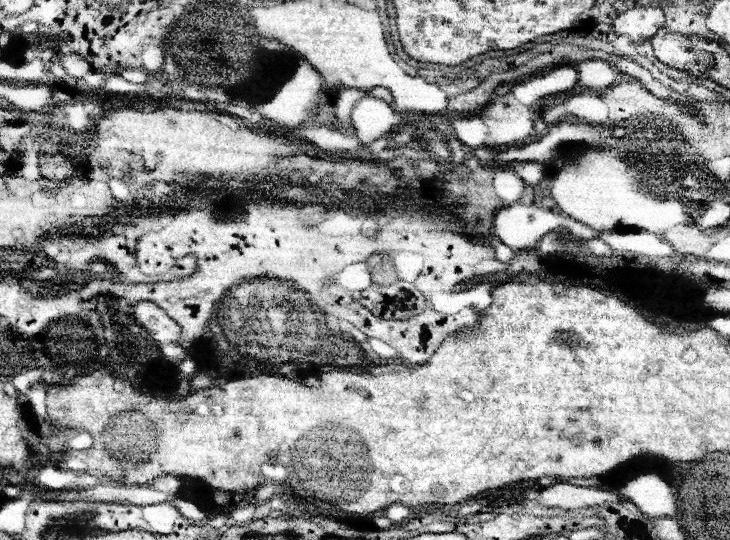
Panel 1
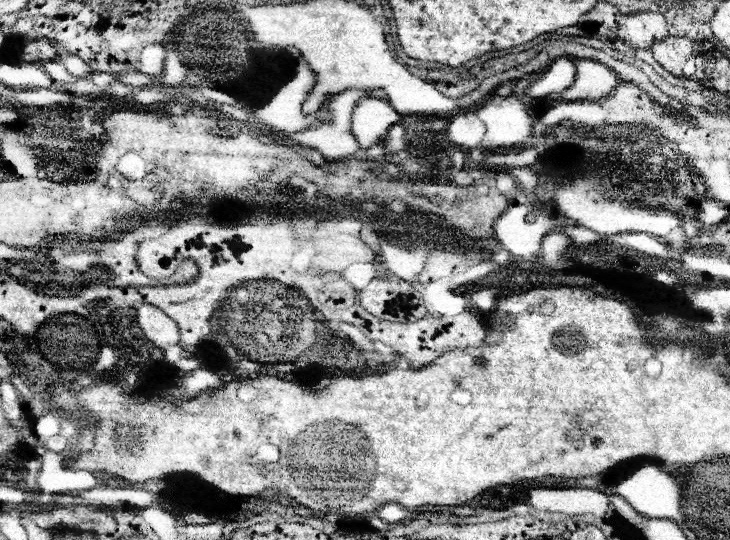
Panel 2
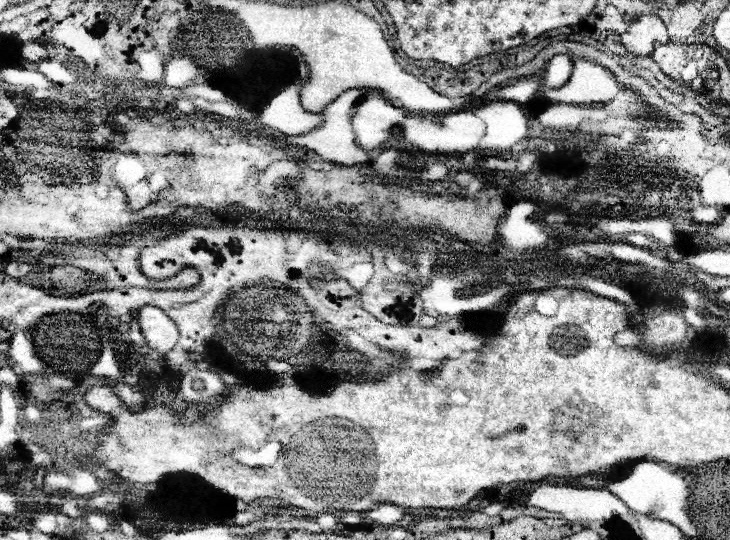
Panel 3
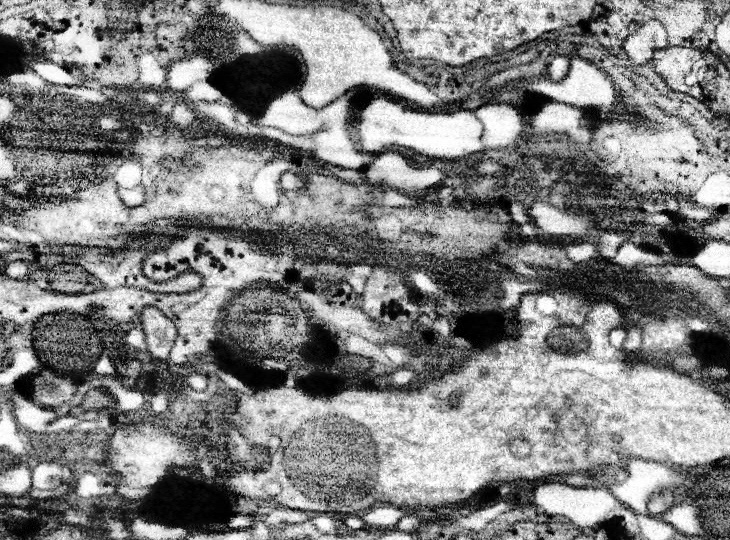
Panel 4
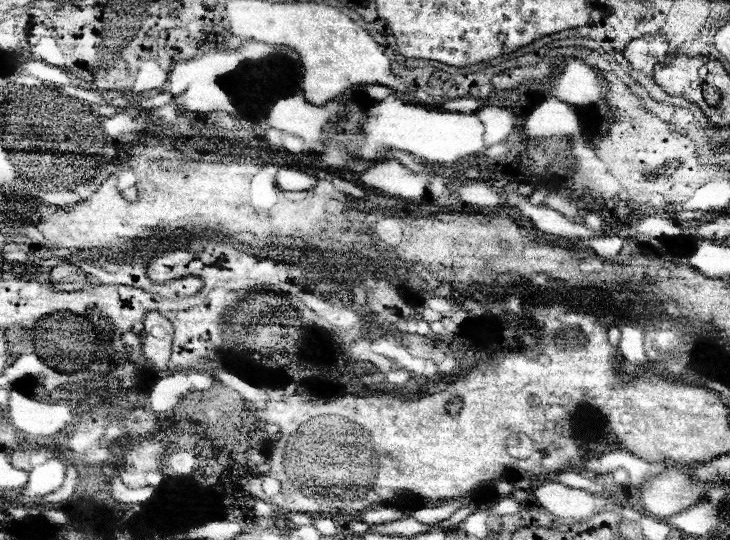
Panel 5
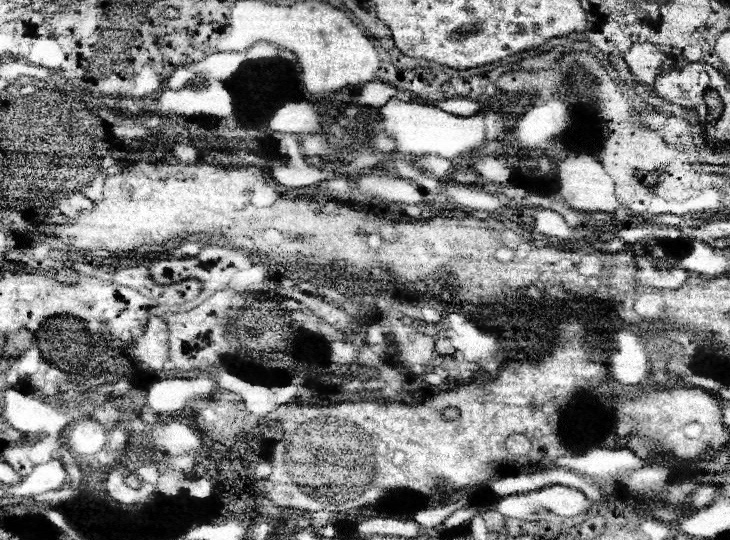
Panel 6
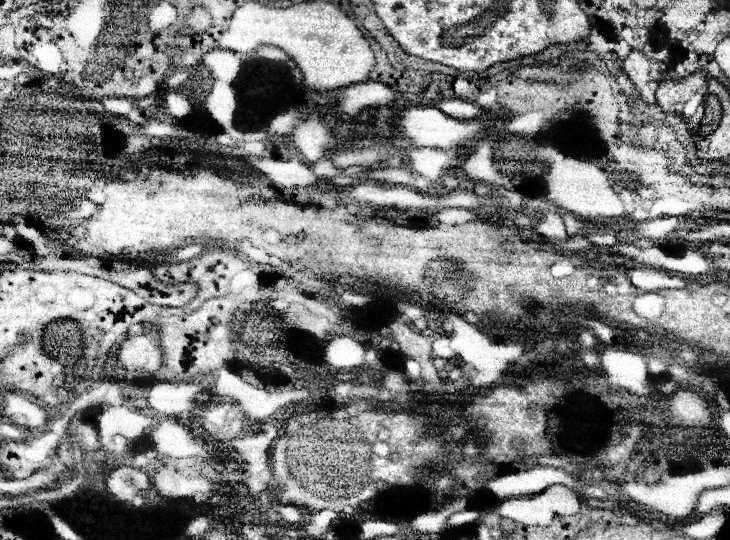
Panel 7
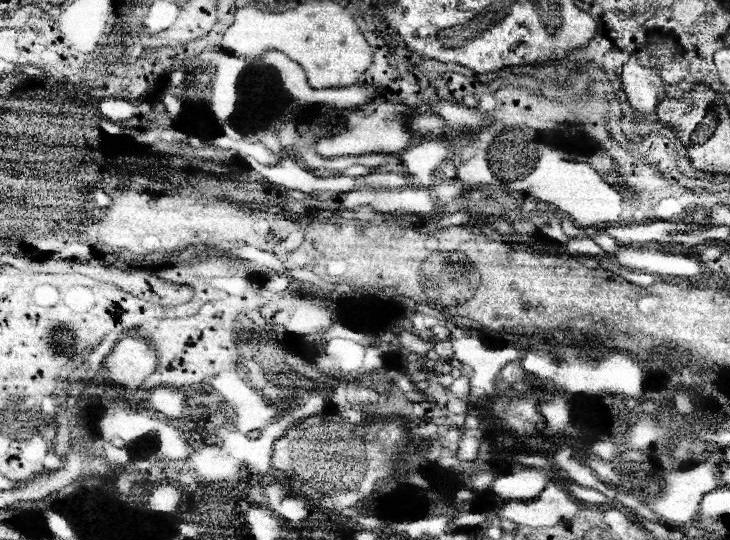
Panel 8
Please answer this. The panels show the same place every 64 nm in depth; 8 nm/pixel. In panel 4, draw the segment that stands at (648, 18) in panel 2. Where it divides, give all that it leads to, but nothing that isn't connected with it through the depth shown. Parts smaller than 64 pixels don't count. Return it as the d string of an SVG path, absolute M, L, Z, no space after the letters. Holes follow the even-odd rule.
M648 20L634 34L630 34L622 46L634 64L646 64L652 60L656 48L668 46L668 36L658 20Z

